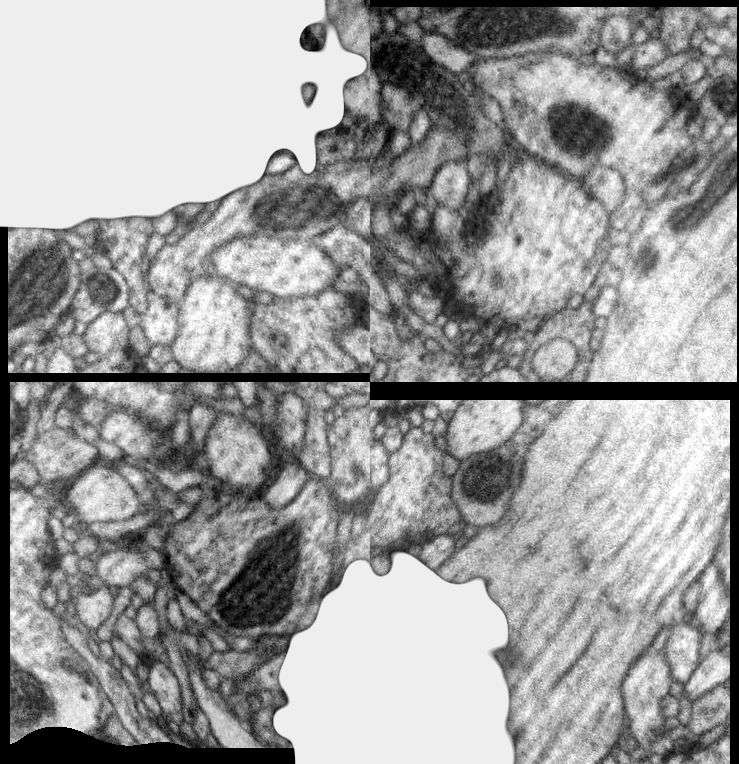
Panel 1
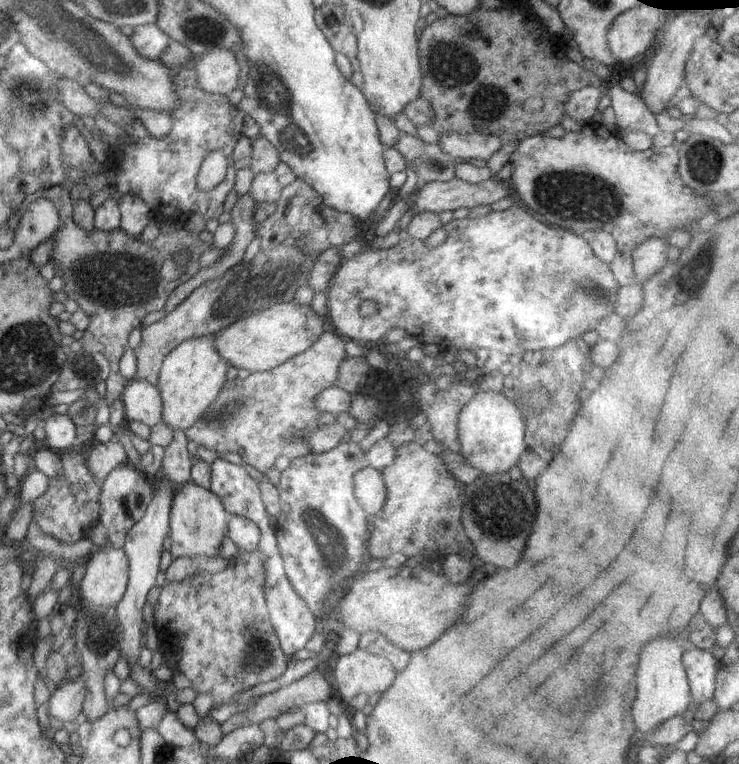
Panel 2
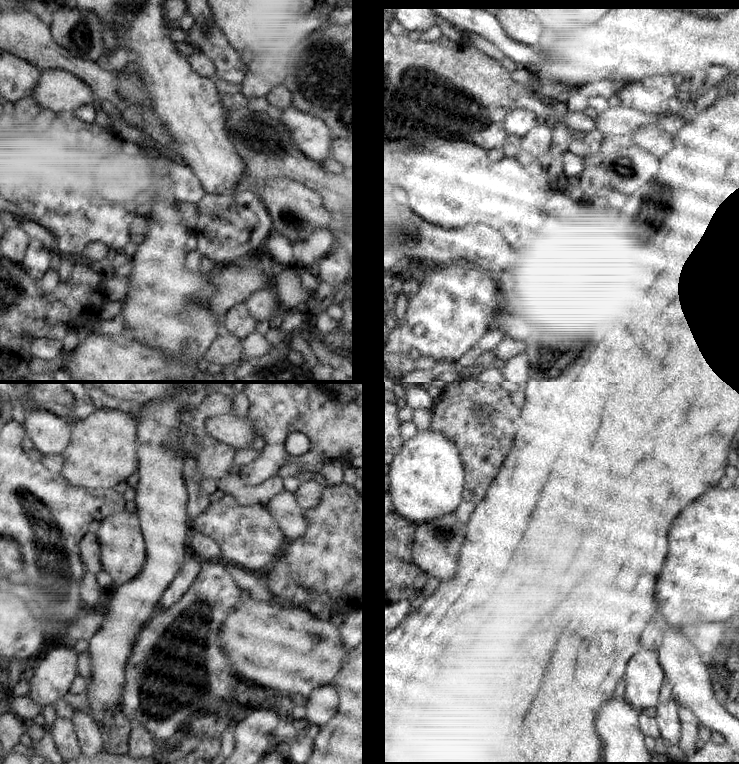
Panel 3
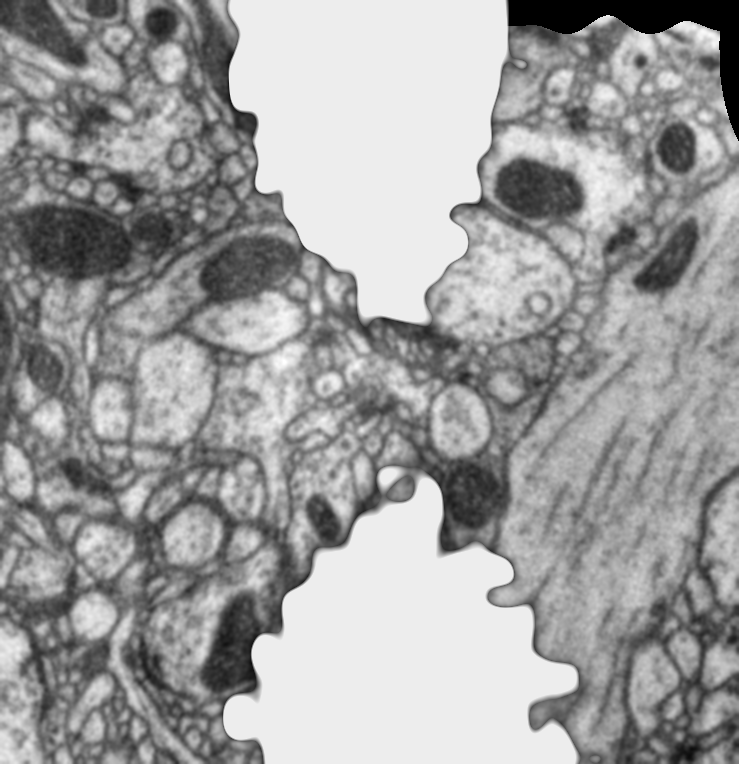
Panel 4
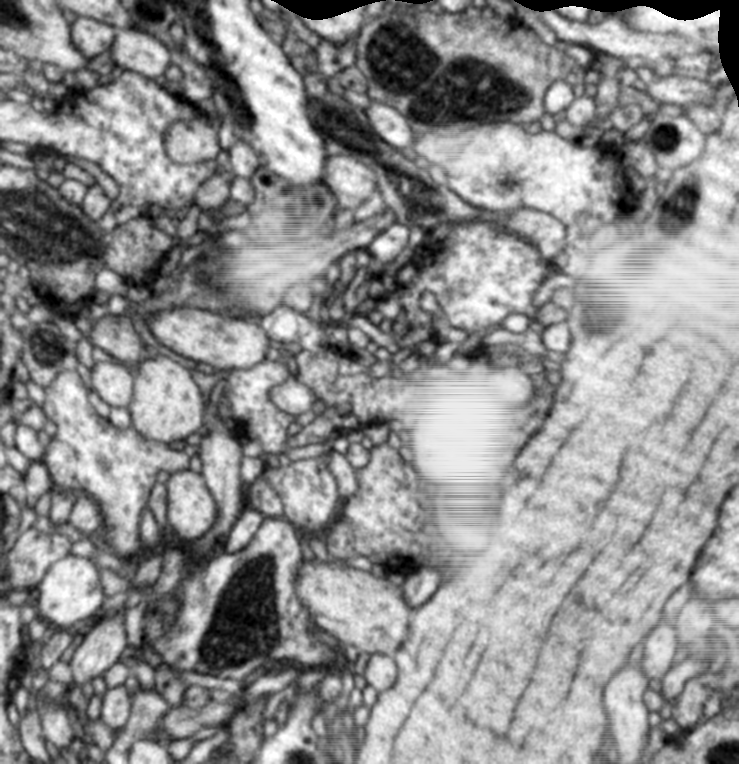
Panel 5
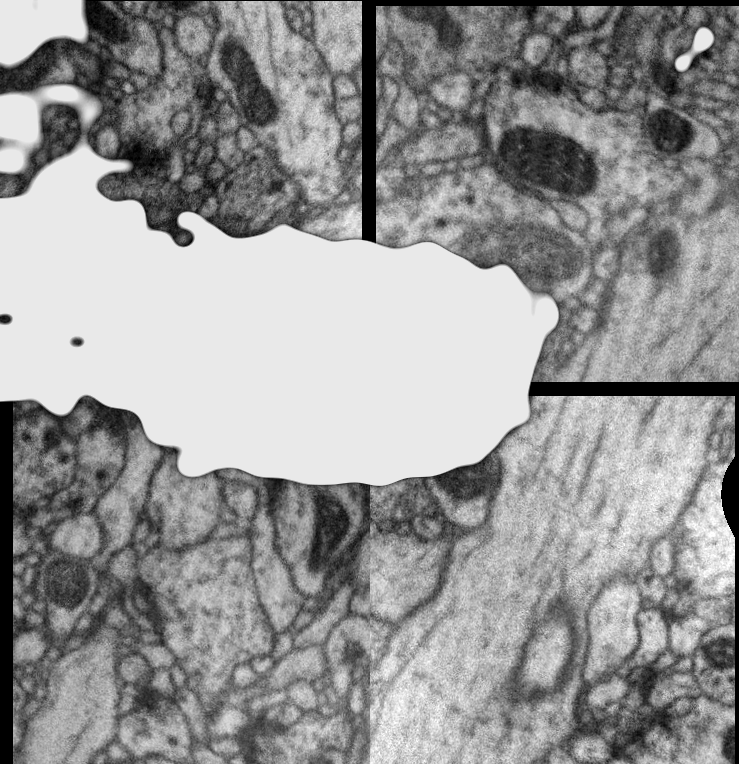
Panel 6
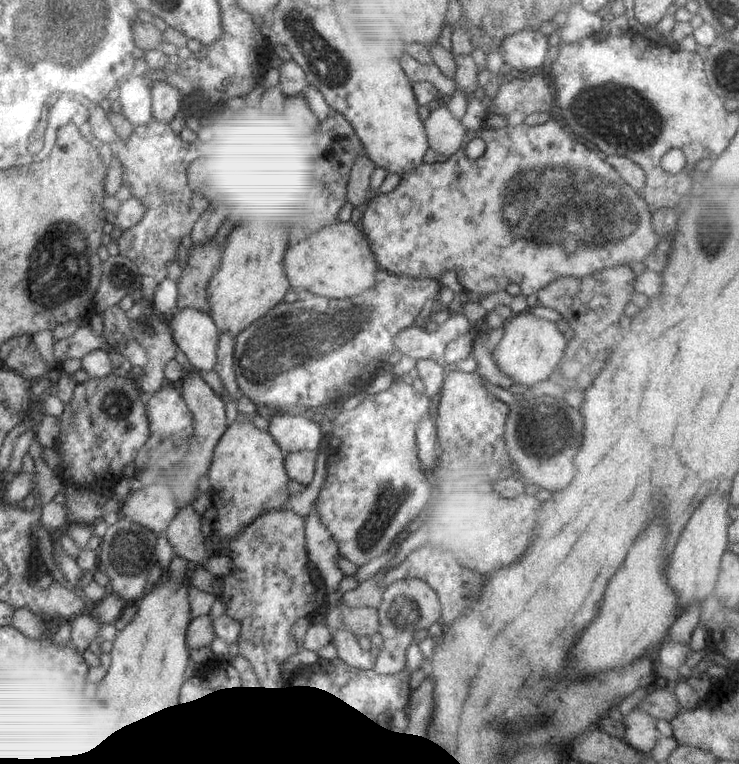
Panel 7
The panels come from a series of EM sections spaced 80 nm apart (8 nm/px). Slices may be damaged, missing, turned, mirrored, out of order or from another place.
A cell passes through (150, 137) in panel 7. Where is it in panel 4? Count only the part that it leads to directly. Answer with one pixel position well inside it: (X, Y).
(77, 249)

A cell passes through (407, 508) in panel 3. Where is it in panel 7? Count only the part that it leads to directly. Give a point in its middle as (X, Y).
(530, 349)

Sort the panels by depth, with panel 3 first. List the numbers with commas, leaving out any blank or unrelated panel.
3, 5, 1, 4, 2, 6, 7

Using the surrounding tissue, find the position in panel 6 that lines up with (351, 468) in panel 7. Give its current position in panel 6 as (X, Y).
(297, 495)

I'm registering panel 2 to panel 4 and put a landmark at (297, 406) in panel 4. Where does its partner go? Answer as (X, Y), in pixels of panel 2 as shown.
(283, 419)

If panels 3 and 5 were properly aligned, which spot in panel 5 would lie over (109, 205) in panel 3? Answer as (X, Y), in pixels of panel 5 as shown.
(169, 168)

